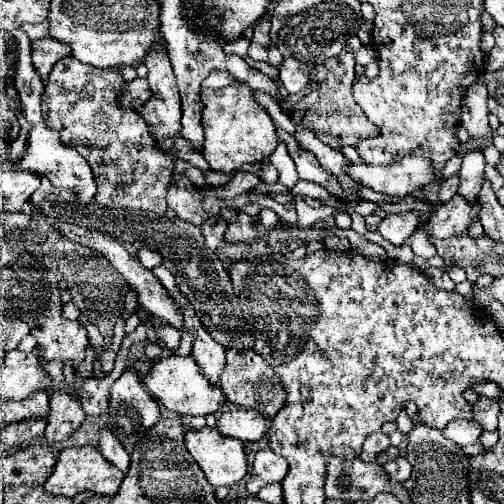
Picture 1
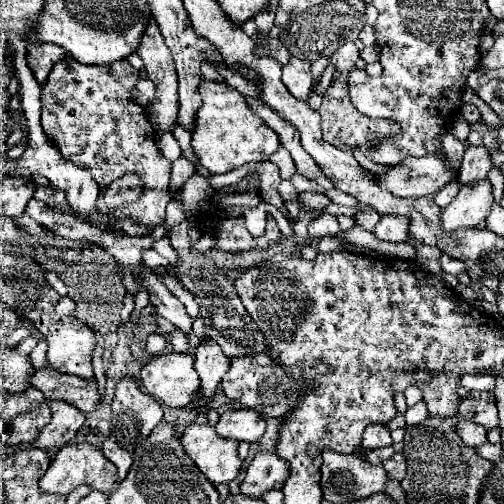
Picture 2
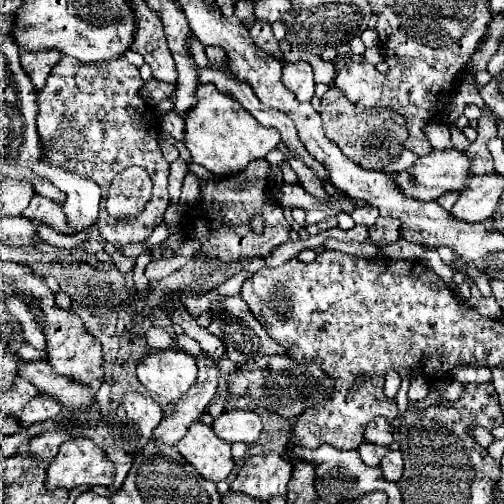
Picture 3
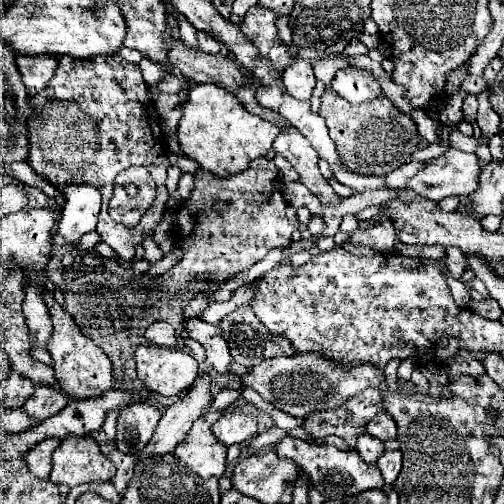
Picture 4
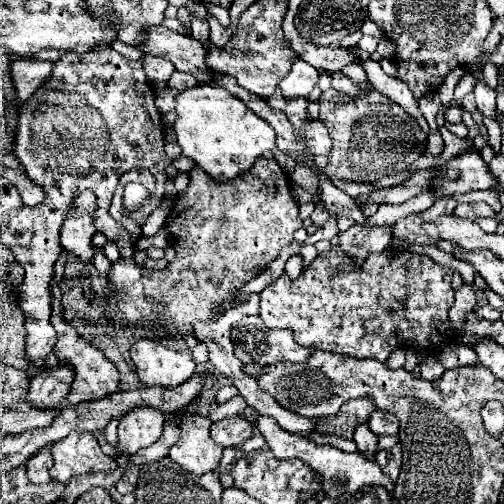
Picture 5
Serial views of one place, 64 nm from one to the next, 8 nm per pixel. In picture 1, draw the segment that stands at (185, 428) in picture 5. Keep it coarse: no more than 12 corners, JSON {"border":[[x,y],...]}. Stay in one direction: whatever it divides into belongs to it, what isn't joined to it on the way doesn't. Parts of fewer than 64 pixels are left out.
{"border":[[216,428],[184,444],[212,486],[246,474],[242,440]]}

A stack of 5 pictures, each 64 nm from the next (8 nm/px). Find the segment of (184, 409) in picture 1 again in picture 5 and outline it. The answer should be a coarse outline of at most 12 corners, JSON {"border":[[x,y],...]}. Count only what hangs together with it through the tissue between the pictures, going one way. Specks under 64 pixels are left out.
{"border":[[138,340],[130,358],[144,386],[178,386],[196,368],[186,352]]}

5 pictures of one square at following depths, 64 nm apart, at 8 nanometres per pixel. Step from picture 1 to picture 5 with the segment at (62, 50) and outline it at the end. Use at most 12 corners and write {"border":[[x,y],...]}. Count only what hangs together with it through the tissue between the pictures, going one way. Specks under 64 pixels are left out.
{"border":[[12,60],[10,76],[24,104],[52,72],[52,62]]}

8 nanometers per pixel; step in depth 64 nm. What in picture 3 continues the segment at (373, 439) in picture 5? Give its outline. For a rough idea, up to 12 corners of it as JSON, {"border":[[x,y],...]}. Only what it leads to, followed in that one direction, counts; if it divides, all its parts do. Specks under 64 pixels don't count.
{"border":[[362,442],[360,458],[368,466],[378,466],[389,447]]}

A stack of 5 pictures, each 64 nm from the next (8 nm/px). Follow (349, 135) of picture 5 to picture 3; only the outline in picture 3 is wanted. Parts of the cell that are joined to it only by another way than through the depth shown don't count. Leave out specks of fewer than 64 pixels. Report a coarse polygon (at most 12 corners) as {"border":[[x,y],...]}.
{"border":[[330,86],[326,136],[368,170],[402,156],[406,120]]}

